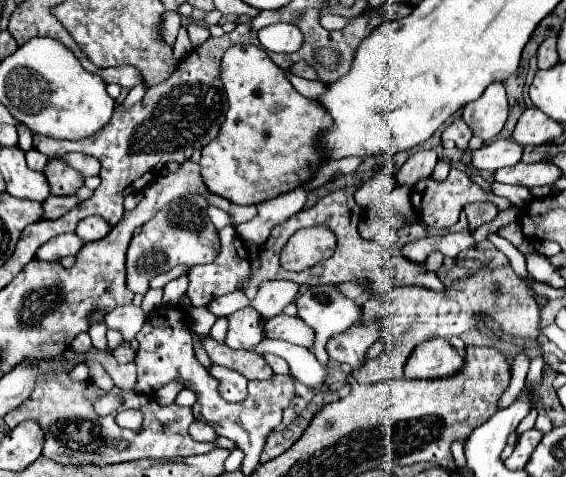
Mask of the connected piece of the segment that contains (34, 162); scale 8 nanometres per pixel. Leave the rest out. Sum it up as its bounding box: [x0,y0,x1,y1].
[25,148,49,172]

